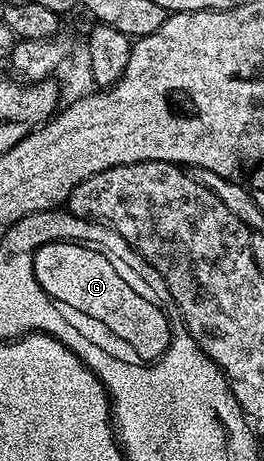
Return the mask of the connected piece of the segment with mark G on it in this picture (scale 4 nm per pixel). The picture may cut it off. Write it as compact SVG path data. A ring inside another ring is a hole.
M47 242L45 246L36 249L32 256L32 267L38 284L47 294L56 294L56 298L64 298L64 302L72 302L72 306L80 306L80 310L88 310L88 314L96 314L96 318L108 322L108 326L112 326L116 334L128 338L128 342L132 342L132 346L136 346L136 350L144 354L145 364L155 362L166 352L174 333L173 327L168 327L169 315L160 310L158 304L146 300L146 296L142 296L140 285L130 284L125 280L118 268L114 268L114 264L110 264L110 260L102 256L102 252L91 246L82 246L79 242Z

